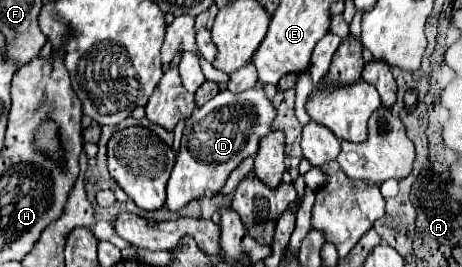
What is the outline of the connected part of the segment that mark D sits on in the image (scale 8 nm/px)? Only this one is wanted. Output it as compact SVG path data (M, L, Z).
M264 87L246 89L242 93L220 91L214 99L198 107L184 127L180 153L176 155L176 165L166 187L166 207L176 213L194 199L218 195L228 175L246 157L256 155L258 143L272 131L274 119L276 107Z

